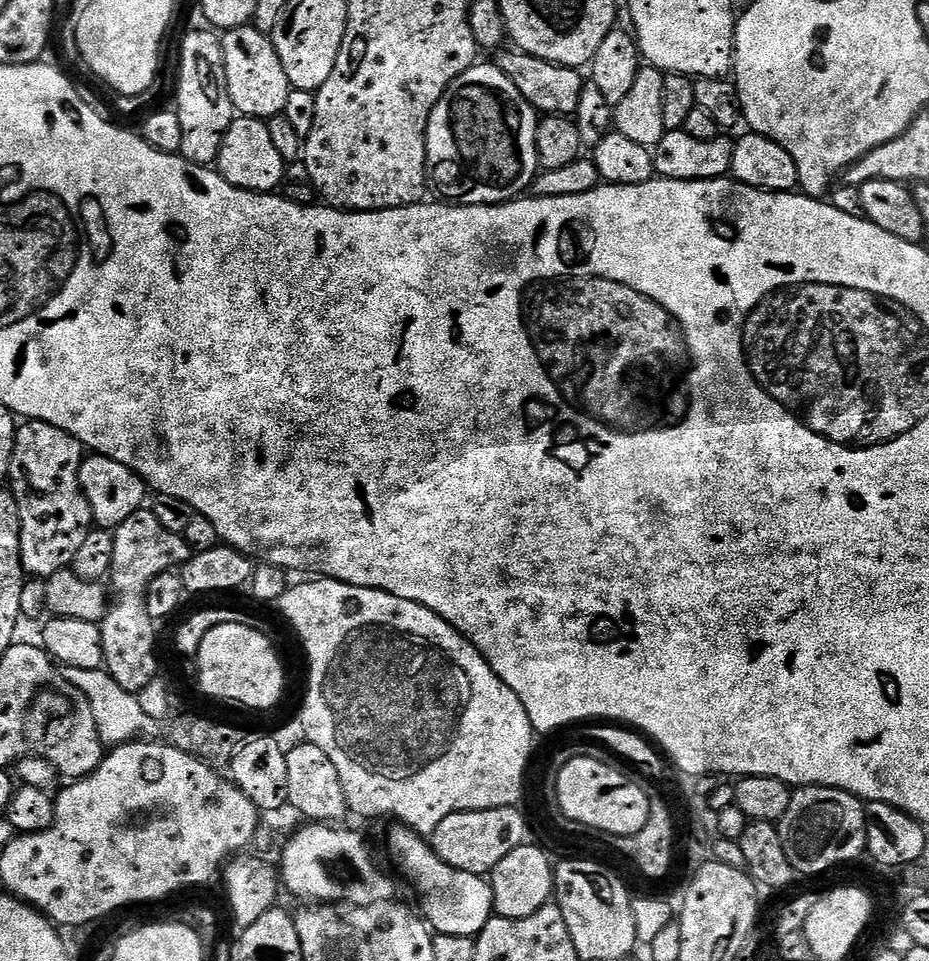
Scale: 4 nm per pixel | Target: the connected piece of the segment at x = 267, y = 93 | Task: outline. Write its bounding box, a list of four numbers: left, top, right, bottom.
[222,26,292,118]

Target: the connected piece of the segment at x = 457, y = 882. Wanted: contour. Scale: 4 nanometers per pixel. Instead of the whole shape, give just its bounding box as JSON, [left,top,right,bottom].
[386,822,495,938]

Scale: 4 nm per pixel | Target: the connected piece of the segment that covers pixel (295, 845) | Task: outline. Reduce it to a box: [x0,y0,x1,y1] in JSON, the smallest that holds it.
[278,822,397,910]

